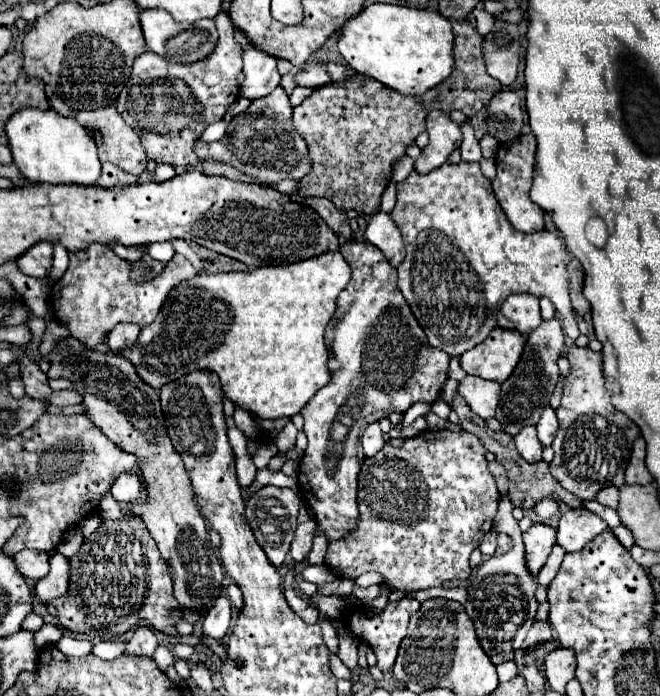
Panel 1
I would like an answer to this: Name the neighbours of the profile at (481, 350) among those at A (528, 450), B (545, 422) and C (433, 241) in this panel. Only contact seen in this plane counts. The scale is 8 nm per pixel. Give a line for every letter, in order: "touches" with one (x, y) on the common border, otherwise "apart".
A: apart
B: apart
C: touches (478, 343)

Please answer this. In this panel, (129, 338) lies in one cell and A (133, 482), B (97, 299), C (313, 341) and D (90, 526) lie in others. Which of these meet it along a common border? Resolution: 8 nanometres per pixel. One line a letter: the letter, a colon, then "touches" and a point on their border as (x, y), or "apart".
A: apart
B: touches (120, 323)
C: touches (134, 343)
D: apart

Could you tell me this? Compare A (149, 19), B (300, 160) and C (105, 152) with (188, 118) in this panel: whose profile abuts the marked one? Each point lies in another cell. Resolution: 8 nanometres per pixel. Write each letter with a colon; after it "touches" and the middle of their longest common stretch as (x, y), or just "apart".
A: touches (193, 62)
B: touches (194, 151)
C: touches (133, 131)

